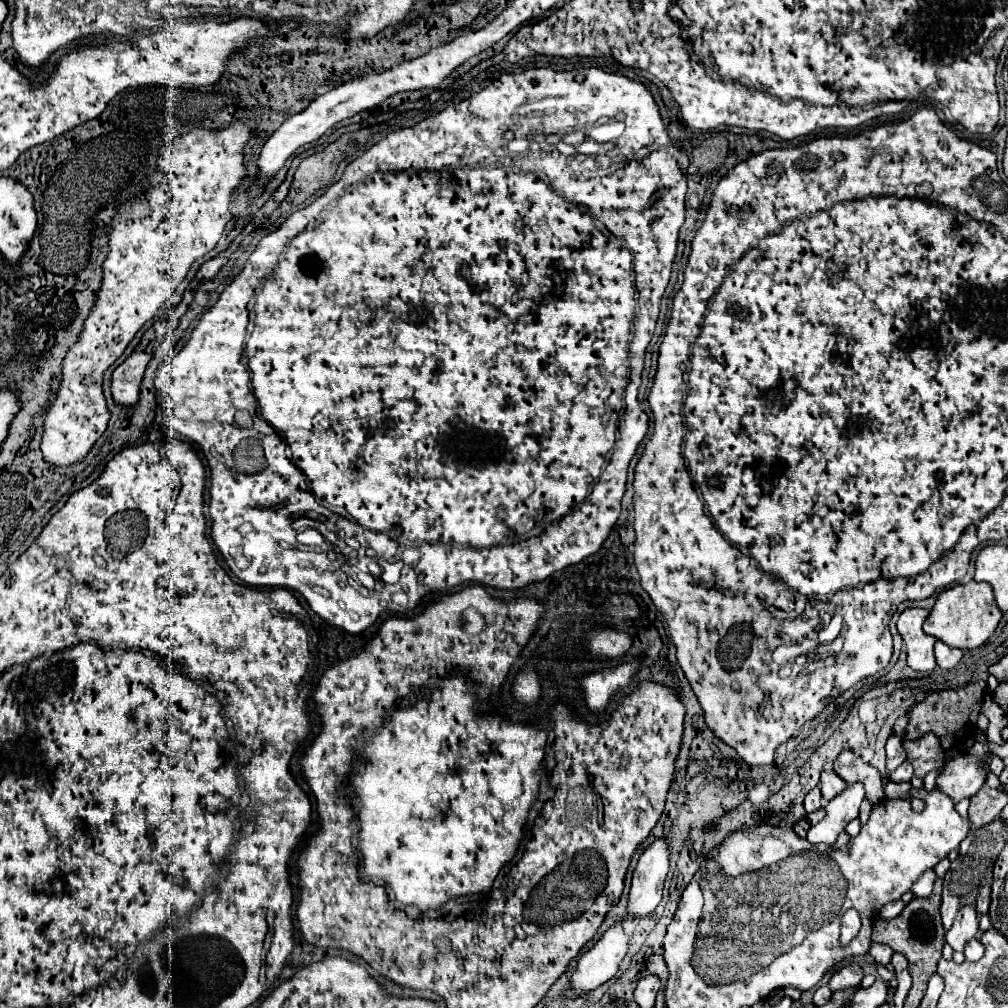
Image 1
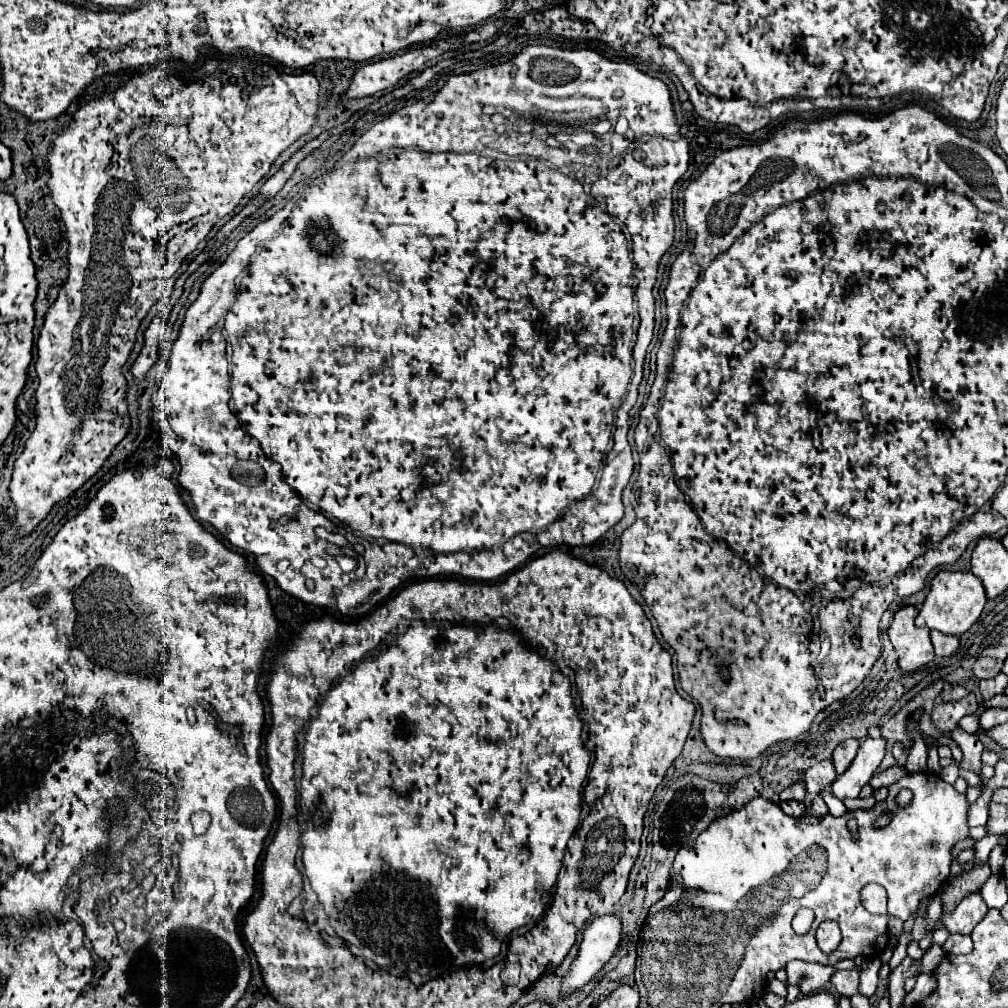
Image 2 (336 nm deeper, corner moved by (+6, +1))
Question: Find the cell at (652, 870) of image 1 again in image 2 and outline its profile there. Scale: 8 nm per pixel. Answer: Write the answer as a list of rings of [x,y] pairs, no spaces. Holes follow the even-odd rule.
[[[604,915],[596,917],[584,931],[584,939],[578,949],[578,957],[572,961],[568,973],[562,977],[560,997],[568,997],[580,991],[614,955],[620,943],[620,917]]]

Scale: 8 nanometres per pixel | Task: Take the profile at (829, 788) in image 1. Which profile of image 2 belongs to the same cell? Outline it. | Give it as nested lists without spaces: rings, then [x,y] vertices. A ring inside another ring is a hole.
[[[824,759],[812,767],[806,769],[804,773],[804,785],[806,785],[806,791],[812,793],[812,795],[818,795],[820,791],[824,789],[830,789],[830,785],[834,783],[836,779],[836,769],[832,765],[830,759]]]

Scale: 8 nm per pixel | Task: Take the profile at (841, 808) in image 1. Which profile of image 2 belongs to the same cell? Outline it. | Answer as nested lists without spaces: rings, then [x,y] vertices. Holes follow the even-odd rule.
[[[866,737],[864,741],[860,741],[860,749],[858,749],[858,755],[854,757],[852,765],[832,783],[830,791],[838,799],[858,797],[860,789],[876,773],[884,755],[886,755],[886,739],[884,737],[878,737],[878,739]]]

